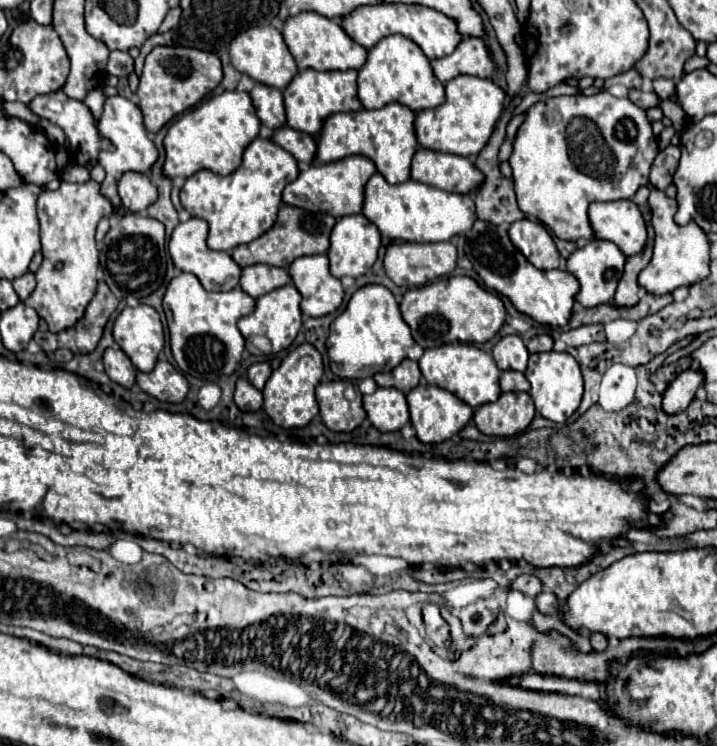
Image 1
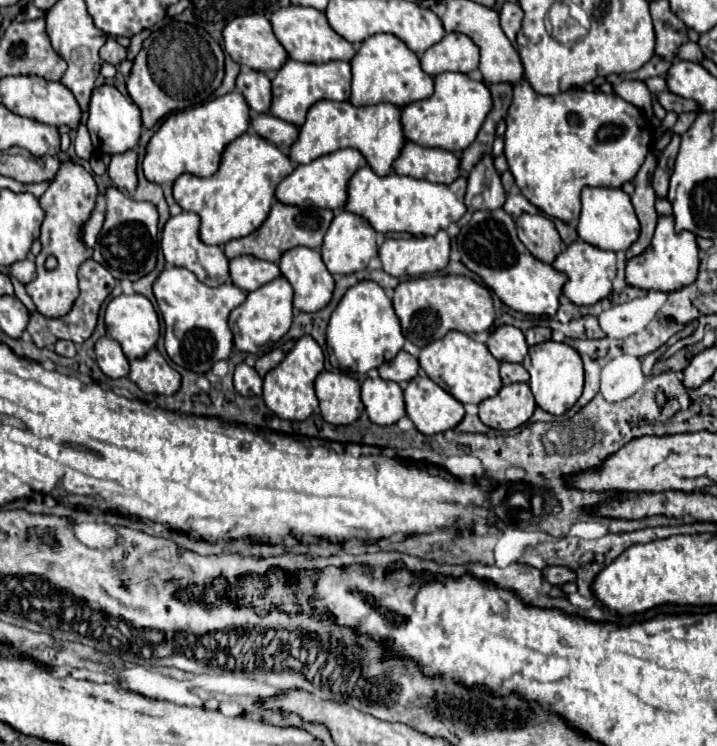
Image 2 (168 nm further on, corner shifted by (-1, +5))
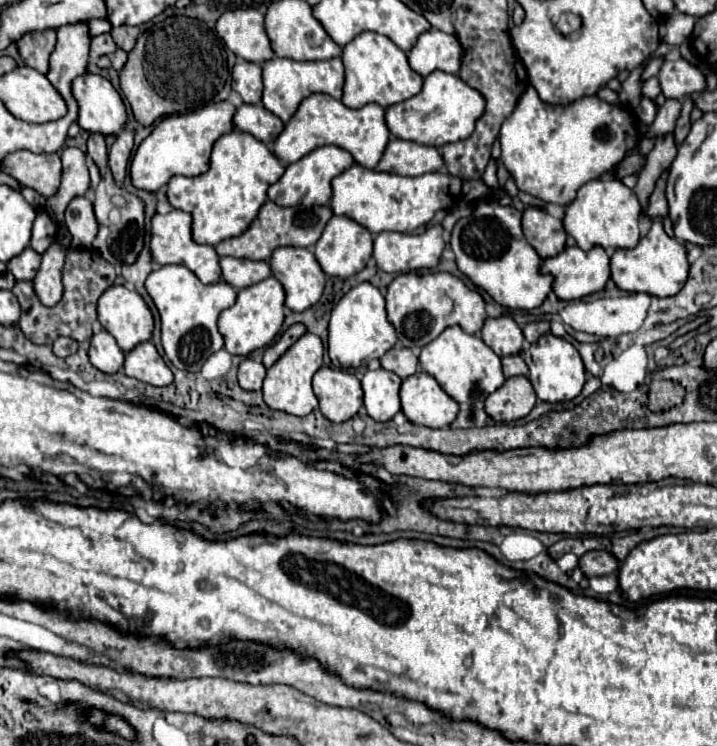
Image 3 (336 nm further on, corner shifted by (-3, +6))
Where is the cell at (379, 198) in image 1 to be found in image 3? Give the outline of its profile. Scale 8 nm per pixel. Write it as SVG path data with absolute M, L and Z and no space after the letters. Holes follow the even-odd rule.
M358 163L346 169L332 181L332 211L346 215L364 225L372 235L382 231L412 233L414 229L430 223L440 211L448 211L462 197L462 179L454 179L448 171L426 173L420 177L402 177L392 173L370 171Z

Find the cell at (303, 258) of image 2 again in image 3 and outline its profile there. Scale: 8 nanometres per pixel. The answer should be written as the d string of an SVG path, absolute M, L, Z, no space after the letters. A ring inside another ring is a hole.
M278 247L270 259L272 275L284 285L286 307L306 311L324 293L326 275L314 253L300 247Z

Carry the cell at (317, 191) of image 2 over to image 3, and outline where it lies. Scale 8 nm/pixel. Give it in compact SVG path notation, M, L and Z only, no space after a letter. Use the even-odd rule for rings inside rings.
M336 145L318 147L312 153L304 155L300 161L288 165L280 181L276 181L268 189L268 197L282 207L328 205L330 203L330 179L334 179L334 175L340 175L342 171L346 171L346 167L352 167L352 165L354 165L354 157L346 149L336 147Z

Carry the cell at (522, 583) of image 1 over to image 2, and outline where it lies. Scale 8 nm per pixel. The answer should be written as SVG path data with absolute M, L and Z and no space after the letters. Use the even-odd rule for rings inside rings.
M548 566L542 570L544 580L548 580L550 584L566 584L566 582L574 582L576 574L570 568L564 566Z

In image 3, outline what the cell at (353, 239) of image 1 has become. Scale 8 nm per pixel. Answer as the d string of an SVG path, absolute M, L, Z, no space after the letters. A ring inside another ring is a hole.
M334 215L328 221L322 237L318 239L314 255L326 275L346 279L354 273L358 273L360 269L364 269L364 265L372 257L372 239L374 239L372 233L366 231L366 227L362 227L360 223L354 223L354 219L350 219L346 215Z

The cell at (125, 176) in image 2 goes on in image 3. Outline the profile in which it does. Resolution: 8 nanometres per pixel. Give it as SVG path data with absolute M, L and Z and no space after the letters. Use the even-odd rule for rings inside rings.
M124 129L116 137L116 141L114 141L114 145L112 145L110 153L108 153L108 165L110 165L114 181L118 185L122 185L124 179L126 179L126 175L128 175L128 161L130 161L132 149L134 149L134 137L132 137L130 131Z

